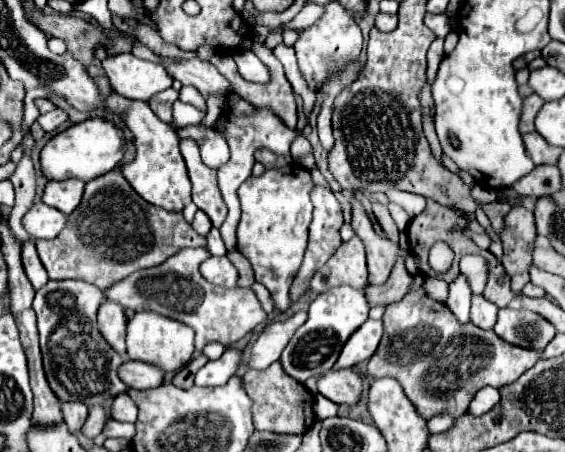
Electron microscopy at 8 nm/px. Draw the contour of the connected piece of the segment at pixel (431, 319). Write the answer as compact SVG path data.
M415 276L411 292L403 300L385 306L383 340L371 356L367 372L373 378L389 376L399 380L405 396L425 420L439 414L453 418L465 414L479 388L507 386L543 356L543 350L531 352L507 344L493 330L481 330L471 322L459 324L445 304L424 295L421 284L423 276Z

